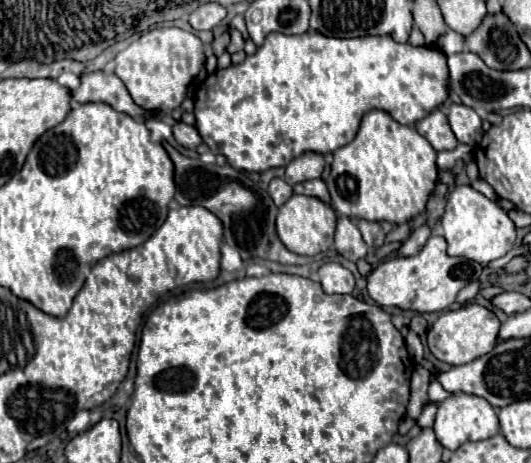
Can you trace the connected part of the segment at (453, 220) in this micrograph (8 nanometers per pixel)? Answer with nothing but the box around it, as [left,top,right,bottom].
[441,186,515,264]

